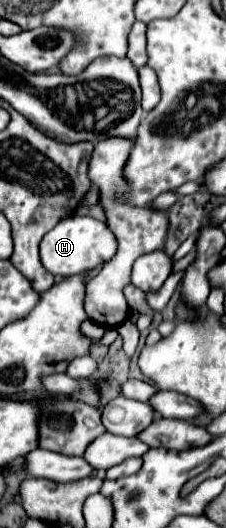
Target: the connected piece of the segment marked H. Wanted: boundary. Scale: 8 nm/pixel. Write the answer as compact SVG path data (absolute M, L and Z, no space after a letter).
M68 216L66 220L58 222L44 238L40 244L40 258L42 264L48 272L52 272L54 276L74 276L74 274L82 274L82 272L92 272L98 270L100 266L104 266L106 262L110 262L114 258L118 250L118 240L112 234L112 230L90 216Z

